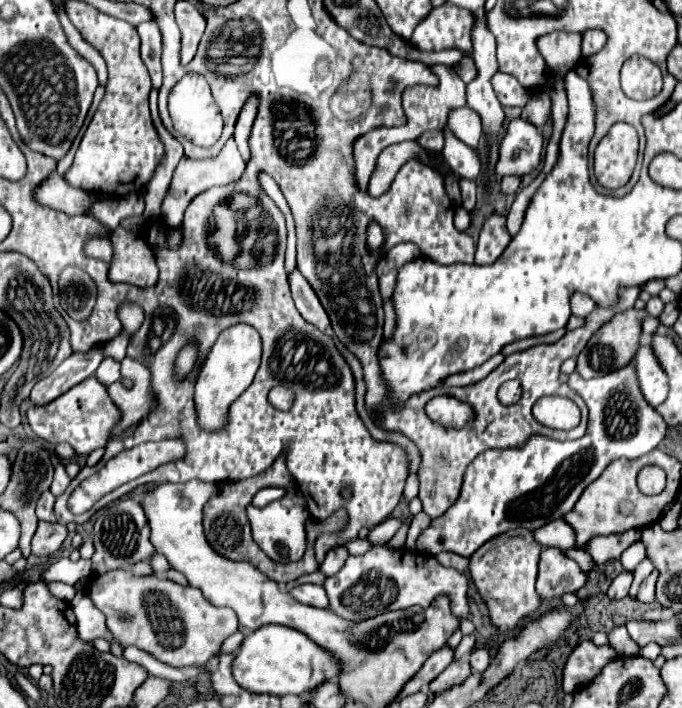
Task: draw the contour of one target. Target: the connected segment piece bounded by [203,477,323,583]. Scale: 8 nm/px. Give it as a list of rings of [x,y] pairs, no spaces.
[[[251,477],[251,479],[245,479],[245,481],[237,481],[237,483],[227,483],[221,489],[221,493],[217,493],[209,499],[209,503],[205,505],[205,511],[203,511],[203,527],[205,527],[205,535],[207,535],[209,545],[219,555],[223,555],[227,559],[253,563],[259,571],[263,571],[269,579],[273,579],[277,583],[281,583],[281,581],[289,583],[289,581],[299,579],[301,575],[317,571],[317,563],[315,563],[315,555],[313,555],[313,541],[323,531],[323,525],[319,521],[313,521],[312,517],[309,517],[309,523],[306,525],[307,553],[303,555],[301,561],[297,561],[297,563],[275,563],[259,549],[259,545],[251,537],[251,525],[249,525],[249,519],[245,515],[245,509],[249,507],[249,503],[251,503],[251,499],[255,497],[257,491],[259,491],[259,477]]]

